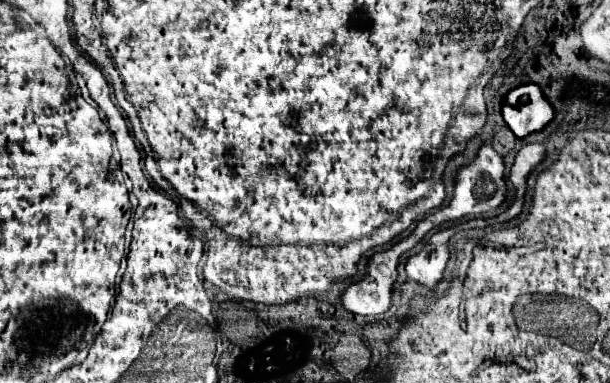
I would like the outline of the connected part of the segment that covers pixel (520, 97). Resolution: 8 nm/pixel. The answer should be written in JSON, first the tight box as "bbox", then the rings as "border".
{"bbox":[502,84,556,138],"border":[[[522,84],[514,88],[502,106],[502,116],[518,138],[544,130],[556,116],[556,110],[546,100],[536,84]]]}

